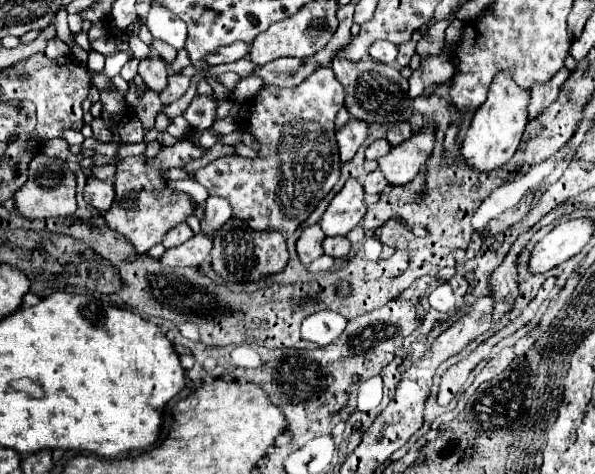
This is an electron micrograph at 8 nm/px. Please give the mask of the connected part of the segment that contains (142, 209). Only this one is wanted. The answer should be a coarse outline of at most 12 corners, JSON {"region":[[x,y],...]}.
{"region":[[190,141],[158,157],[126,157],[114,177],[108,227],[148,253],[194,201],[162,171],[204,153]]}

